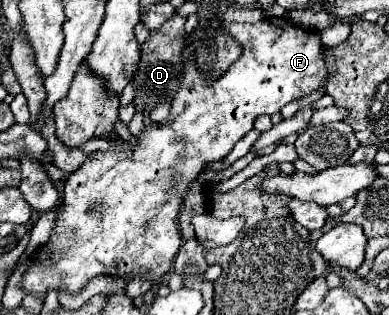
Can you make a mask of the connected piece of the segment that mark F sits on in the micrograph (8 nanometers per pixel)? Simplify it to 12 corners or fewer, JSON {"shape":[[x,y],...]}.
{"shape":[[228,23],[244,55],[184,67],[170,117],[64,183],[26,295],[158,285],[204,163],[328,75],[320,35]]}

